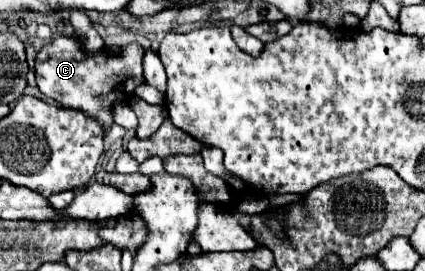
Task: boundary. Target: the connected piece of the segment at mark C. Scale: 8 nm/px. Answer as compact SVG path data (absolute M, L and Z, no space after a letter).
M58 37L56 41L52 41L52 45L46 45L38 53L36 83L46 97L56 99L64 107L84 111L86 115L96 119L104 127L104 131L110 131L114 103L124 103L126 97L130 99L134 87L142 83L142 57L144 51L136 43L124 47L120 55L110 55L104 51L84 55L76 37Z

